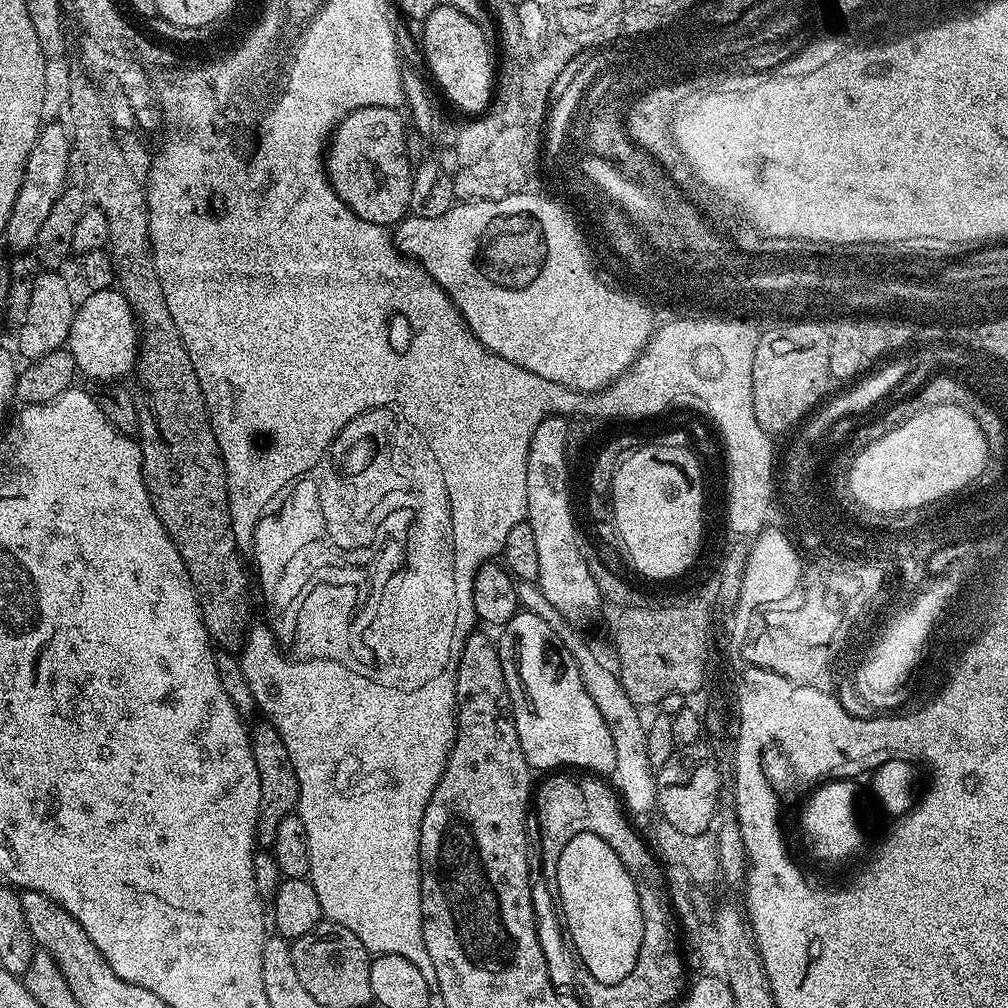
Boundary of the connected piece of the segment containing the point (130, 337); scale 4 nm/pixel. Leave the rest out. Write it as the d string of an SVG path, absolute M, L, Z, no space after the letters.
M115 287L89 292L88 297L76 309L68 343L68 351L77 369L92 382L116 382L133 371L138 351L138 324L126 298Z

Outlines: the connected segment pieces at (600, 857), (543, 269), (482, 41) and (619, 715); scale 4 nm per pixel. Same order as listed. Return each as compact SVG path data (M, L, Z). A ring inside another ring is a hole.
M582 833L570 838L558 859L557 897L564 911L564 924L572 935L575 955L586 971L598 982L616 984L622 982L634 970L638 962L638 950L642 946L643 920L639 909L638 892L632 874L619 861L614 850L598 834Z
M516 192L513 196L501 195L494 202L469 200L456 202L445 213L436 217L424 217L409 214L395 225L394 239L396 247L405 256L417 261L425 272L430 273L442 286L442 290L456 304L460 316L468 323L468 329L477 342L498 354L506 364L522 366L522 370L530 370L538 374L538 378L546 378L550 382L560 384L563 388L571 388L585 394L596 394L608 387L613 380L627 372L636 362L637 356L644 350L640 347L640 336L644 336L644 324L640 324L640 316L632 312L632 304L624 304L620 296L612 296L612 292L604 292L592 276L588 276L588 268L584 268L584 260L580 260L580 248L576 248L576 232L572 232L572 224L568 224L568 216L556 208L556 204L548 204L548 200L532 200L532 196L524 196Z
M438 6L427 18L422 21L424 28L424 60L428 63L428 68L432 71L431 79L461 108L464 112L480 114L491 105L494 93L494 70L492 74L492 64L494 68L494 56L488 49L489 37L475 24L462 10L451 8L450 6Z
M523 580L517 583L516 593L519 596L521 607L532 614L542 618L544 622L558 634L559 640L570 650L578 666L579 677L582 678L583 688L593 699L598 708L602 720L610 736L614 741L615 770L611 773L610 782L616 792L621 796L625 807L633 814L646 816L657 807L657 786L654 769L648 762L648 750L646 750L646 722L640 714L639 705L635 704L622 686L619 675L608 665L600 662L591 646L585 638L572 626L573 621L566 617L556 606L547 601L542 594L539 583L530 580Z

